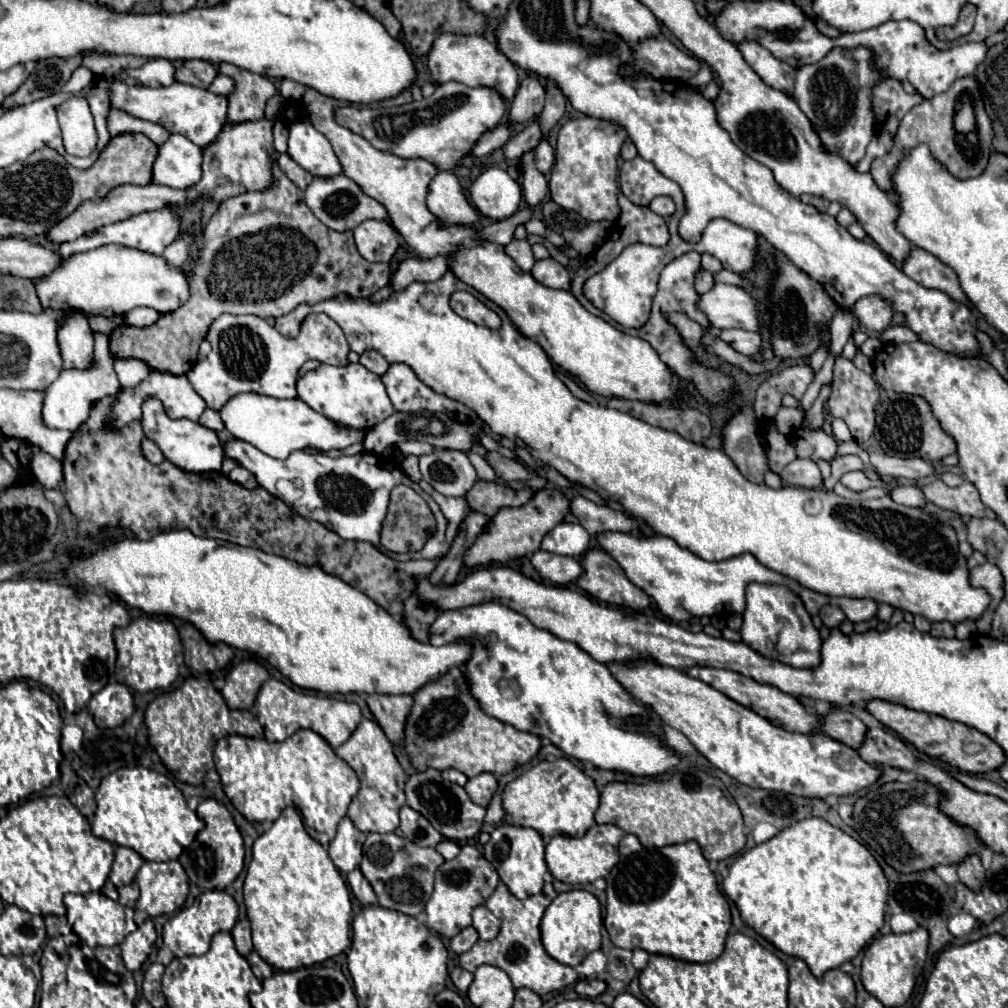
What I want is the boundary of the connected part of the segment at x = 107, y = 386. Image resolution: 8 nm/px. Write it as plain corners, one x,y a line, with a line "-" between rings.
94,332
94,358
90,368
76,370
76,368
62,368
60,376
46,388
42,420
50,428
64,428
64,430
78,430
86,420
94,404
106,396
114,396
120,390
120,382
112,368
114,356
108,350
108,336
102,332

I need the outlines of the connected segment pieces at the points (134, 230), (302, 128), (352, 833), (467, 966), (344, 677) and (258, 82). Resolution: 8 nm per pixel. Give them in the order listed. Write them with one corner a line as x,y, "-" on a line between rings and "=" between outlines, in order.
164,206
164,208
154,210
154,212
142,212
142,214
136,214
136,216
132,216
132,218
126,218
126,220
114,222
114,224
102,226
100,230
94,230
92,234
80,236
78,240
64,242
64,244
58,248
58,252
60,252
60,256
70,258
70,256
74,256
74,254
88,252
88,250
94,250
94,248
104,246
104,244
122,244
122,246
128,246
128,248
138,248
138,250
162,254
164,248
166,248
168,244
172,244
172,242
178,238
180,228
182,228
182,220
176,216
174,208
172,208
172,206
=
298,120
290,126
288,154
312,176
328,178
342,172
330,140
306,120
=
344,816
338,824
336,838
330,842
328,848
328,854
340,872
350,872
360,864
364,838
366,834
360,832
348,816
=
550,878
546,880
546,884
544,884
544,888
542,888
542,892
538,896
530,896
526,900
518,900
506,888
506,884
500,882
496,886
496,890
492,892
492,896
486,900
486,908
490,912
496,912
500,922
502,922
500,934
494,940
488,940
488,942
478,940
474,944
474,948
460,954
460,966
464,970
468,970
468,972
474,972
482,964
498,966
510,976
514,988
530,988
540,996
574,984
578,980
578,972
572,966
560,964
558,960
550,958
546,954
546,950
542,946
542,938
540,938
540,920
542,920
548,904
554,898
556,898
556,890
554,890
=
188,530
160,532
150,540
116,540
90,558
74,558
68,576
82,582
76,586
78,592
84,592
84,586
104,586
122,602
146,614
174,616
194,624
212,644
226,642
228,646
254,652
304,690
324,694
414,694
418,688
438,680
456,666
464,666
472,658
468,642
438,648
418,642
402,620
390,616
358,588
326,574
320,566
304,566
262,550
214,538
198,538
=
220,64
220,74
230,76
236,84
234,92
230,94
230,122
262,118
266,100
276,94
274,84
260,74
234,68
234,64

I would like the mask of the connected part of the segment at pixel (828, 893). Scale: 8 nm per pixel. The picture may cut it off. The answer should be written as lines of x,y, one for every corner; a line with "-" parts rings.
806,818
780,834
746,850
730,866
722,882
724,892
734,900
742,920
784,954
802,958
814,976
850,962
884,926
888,880
876,858
852,836
824,818

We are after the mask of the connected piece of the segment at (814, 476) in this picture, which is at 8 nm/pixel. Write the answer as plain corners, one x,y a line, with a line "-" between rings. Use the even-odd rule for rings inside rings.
794,460
782,472
780,478
786,486
802,486
802,488
818,488
822,486
822,476
812,460

